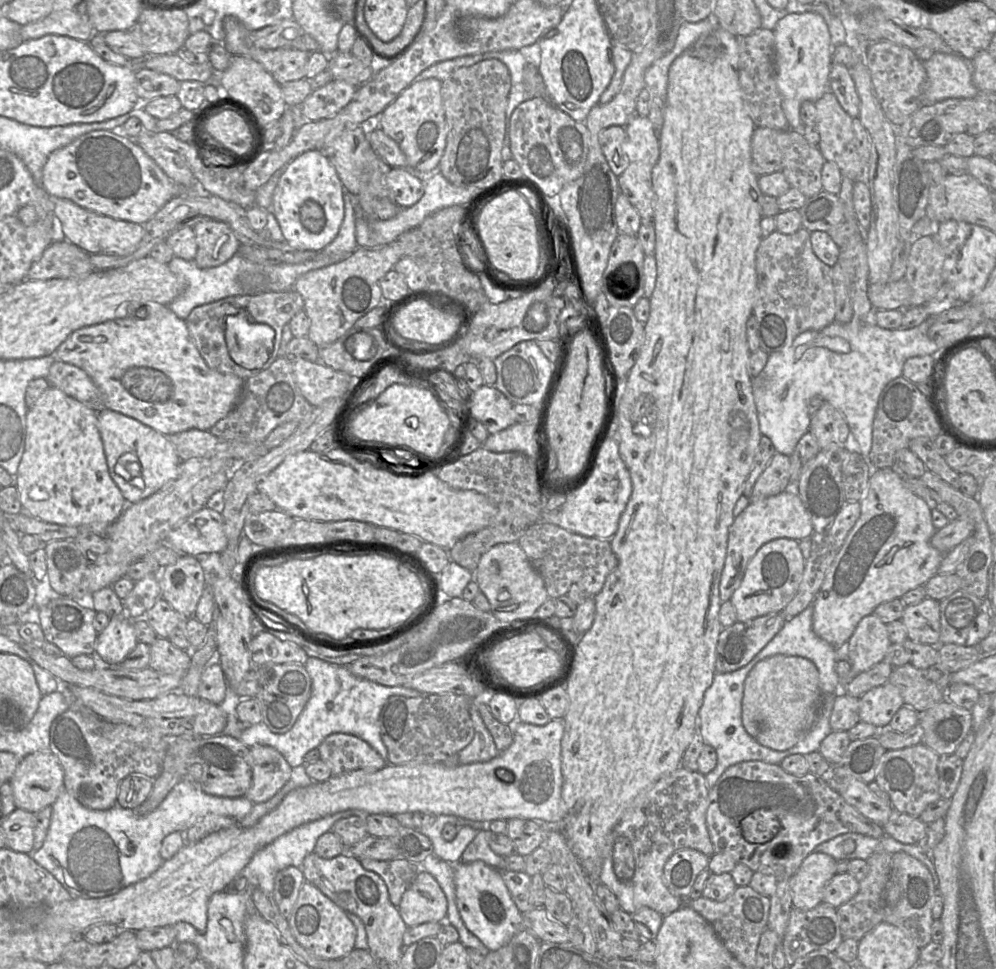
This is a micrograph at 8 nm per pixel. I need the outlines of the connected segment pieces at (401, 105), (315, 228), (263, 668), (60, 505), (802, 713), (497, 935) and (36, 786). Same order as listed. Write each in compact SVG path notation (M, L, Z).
M437 78L414 80L379 115L379 127L398 143L408 165L423 174L438 170L446 147L448 125L441 89L442 82Z
M308 150L290 161L282 170L270 209L286 242L292 247L313 251L320 251L331 243L344 219L345 191L323 151Z
M266 663L254 666L258 679L258 701L262 722L276 734L288 732L296 723L311 696L312 681L304 665L299 663Z
M52 386L27 411L25 448L14 485L22 512L60 525L106 527L127 506L109 473L97 412Z
M773 655L758 662L747 675L742 698L742 724L759 744L785 751L802 740L820 714L822 694L815 664L803 657Z
M459 861L453 864L456 903L467 929L478 937L490 950L496 951L506 945L523 929L523 913L516 904L501 877L501 872L484 862Z
M50 750L34 752L21 758L9 782L16 808L36 813L51 806L64 789L64 770Z

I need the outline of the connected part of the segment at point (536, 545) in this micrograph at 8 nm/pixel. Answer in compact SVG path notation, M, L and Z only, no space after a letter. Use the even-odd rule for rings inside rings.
M547 522L531 525L520 537L518 544L543 577L549 598L567 595L573 583L578 584L588 596L595 596L618 564L610 540L582 536Z

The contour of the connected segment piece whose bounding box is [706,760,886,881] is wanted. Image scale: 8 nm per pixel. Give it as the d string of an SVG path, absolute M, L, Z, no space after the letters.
M758 760L734 764L710 788L708 797L706 824L715 853L728 854L753 872L774 875L778 881L789 879L819 844L838 835L858 833L875 839L886 835L883 825L873 822L848 804L837 791L828 786L825 777L811 772L795 776L784 771L780 764Z

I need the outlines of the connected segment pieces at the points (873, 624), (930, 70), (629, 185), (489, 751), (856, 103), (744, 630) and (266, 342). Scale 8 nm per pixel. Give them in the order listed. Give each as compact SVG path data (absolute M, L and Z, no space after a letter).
M874 614L863 617L845 646L851 669L860 673L883 662L890 645L887 625Z
M934 52L930 59L922 62L928 76L923 105L948 98L973 98L979 93L973 83L971 60L956 53Z
M635 114L625 126L626 139L623 150L628 157L629 165L619 176L620 191L628 198L641 216L642 222L652 222L654 216L655 193L652 185L652 169L660 155L659 132L646 116Z
M473 699L470 705L470 716L474 727L474 737L470 744L458 753L458 761L461 765L487 762L499 754Z
M839 63L832 64L828 90L836 96L840 105L850 117L857 118L859 116L860 99L849 73L849 68Z
M769 613L745 622L723 627L716 647L716 673L734 672L747 665L781 630L786 620L779 613Z
M245 313L225 318L225 340L232 359L256 374L267 369L278 357L274 351L274 329L251 322Z

